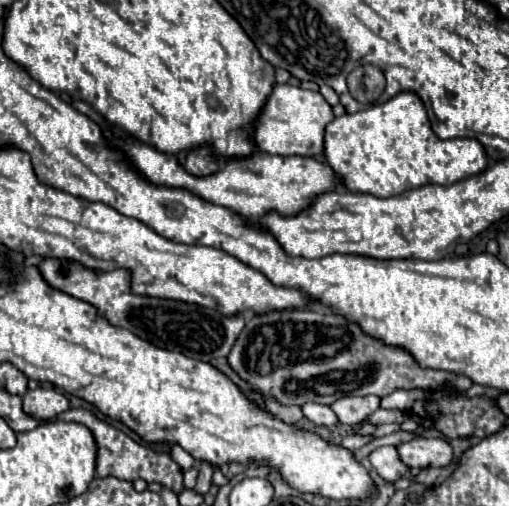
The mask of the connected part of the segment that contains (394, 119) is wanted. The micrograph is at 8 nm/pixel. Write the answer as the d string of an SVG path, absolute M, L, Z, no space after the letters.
M398 93L386 103L330 121L324 133L324 157L346 191L380 197L400 195L400 191L428 183L452 185L482 173L488 165L484 147L476 139L438 139L416 93Z

